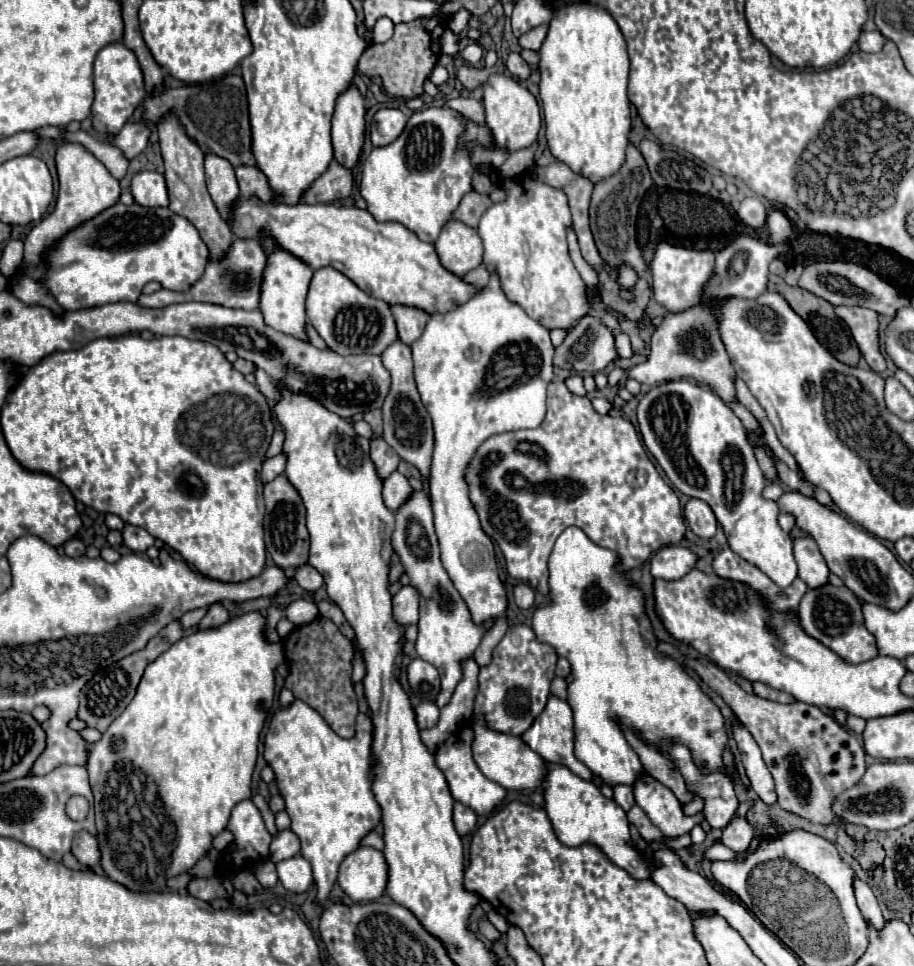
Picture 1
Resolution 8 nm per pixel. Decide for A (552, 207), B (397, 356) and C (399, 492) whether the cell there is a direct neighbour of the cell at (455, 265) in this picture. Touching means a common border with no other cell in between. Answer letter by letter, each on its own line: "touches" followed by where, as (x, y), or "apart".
A: touches (482, 244)
B: apart
C: apart

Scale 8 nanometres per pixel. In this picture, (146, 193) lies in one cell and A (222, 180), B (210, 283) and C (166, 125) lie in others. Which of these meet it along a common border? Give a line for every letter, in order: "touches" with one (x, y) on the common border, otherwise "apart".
A: apart
B: apart
C: touches (166, 189)

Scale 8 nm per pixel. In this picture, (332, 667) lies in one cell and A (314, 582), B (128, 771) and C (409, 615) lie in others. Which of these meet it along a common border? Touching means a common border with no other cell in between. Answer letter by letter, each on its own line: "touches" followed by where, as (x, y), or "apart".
A: apart
B: touches (283, 651)
C: apart

